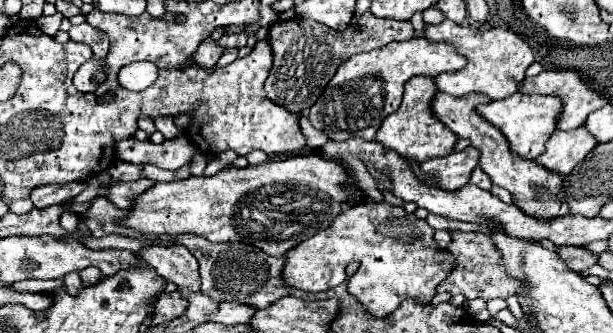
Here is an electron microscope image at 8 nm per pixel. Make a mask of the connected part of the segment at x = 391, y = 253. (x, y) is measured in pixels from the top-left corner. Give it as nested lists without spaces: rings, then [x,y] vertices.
[[[364,202],[346,208],[326,230],[318,232],[310,240],[298,244],[286,254],[284,280],[288,286],[306,292],[326,292],[338,284],[348,284],[348,292],[358,298],[366,310],[374,316],[388,316],[394,312],[402,298],[414,298],[420,304],[428,304],[436,296],[436,286],[454,270],[456,260],[448,250],[442,250],[434,240],[434,228],[426,220],[418,220],[402,206],[386,202]]]

